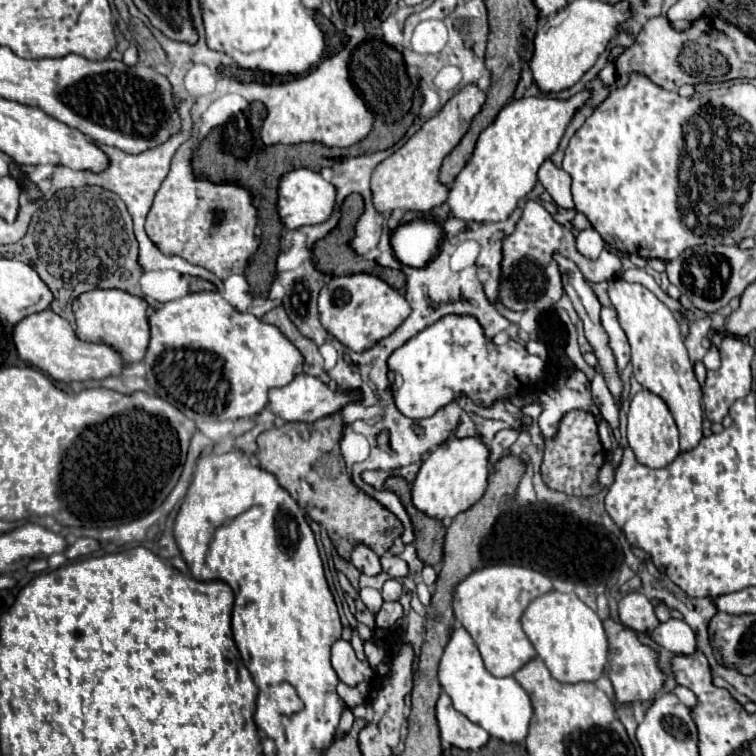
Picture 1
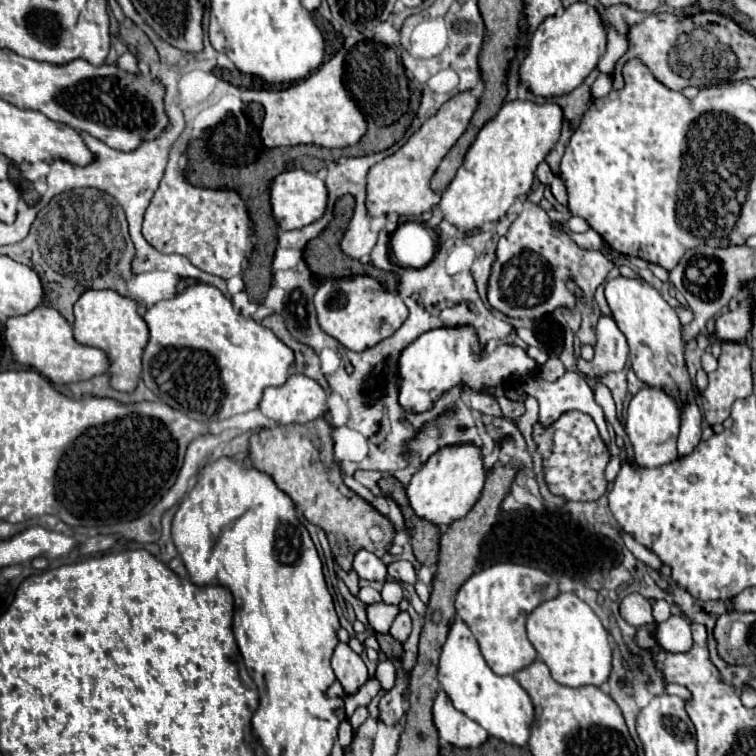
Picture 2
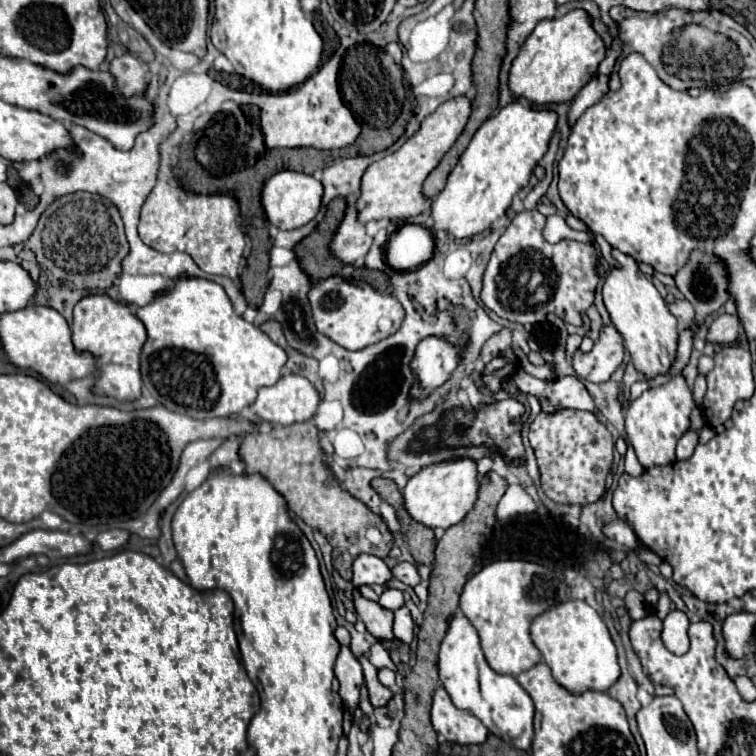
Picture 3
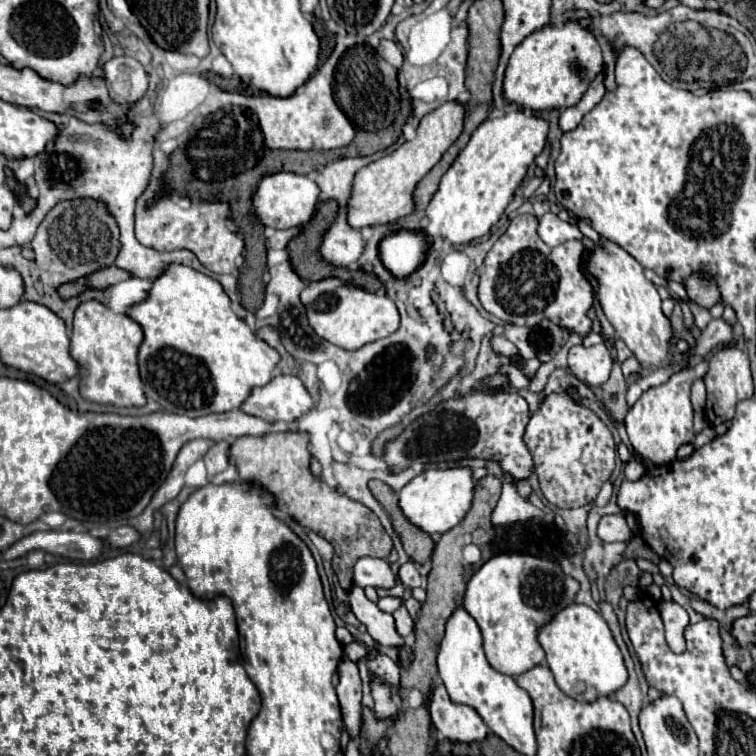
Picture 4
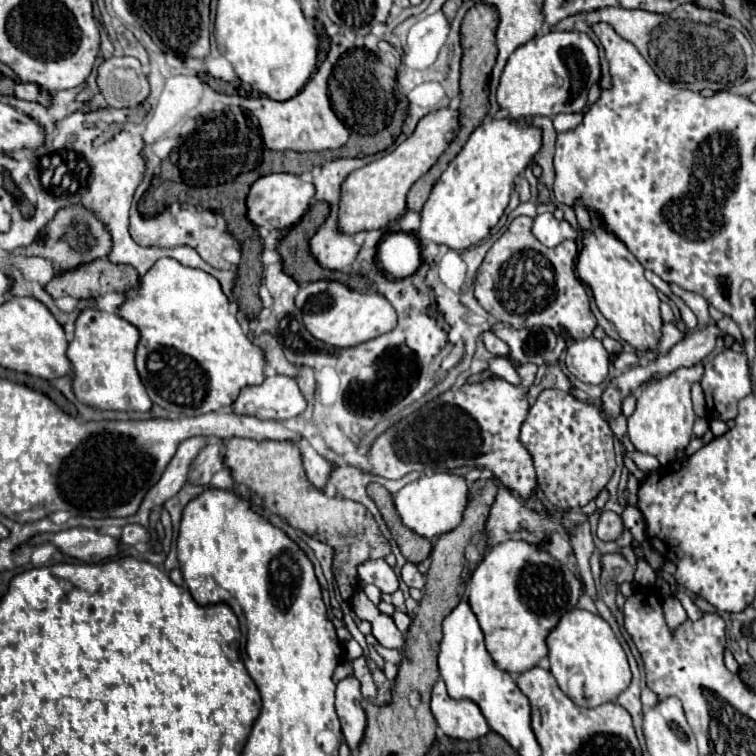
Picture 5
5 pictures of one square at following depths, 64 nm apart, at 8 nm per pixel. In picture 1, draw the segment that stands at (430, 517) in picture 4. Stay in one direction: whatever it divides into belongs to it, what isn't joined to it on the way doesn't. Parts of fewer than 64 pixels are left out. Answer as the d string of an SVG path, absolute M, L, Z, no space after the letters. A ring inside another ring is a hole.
M478 436L468 438L448 438L442 442L434 452L430 452L412 482L412 502L418 510L424 514L444 520L454 518L456 514L470 508L476 500L482 498L486 484L488 484L488 472L490 472L490 450Z

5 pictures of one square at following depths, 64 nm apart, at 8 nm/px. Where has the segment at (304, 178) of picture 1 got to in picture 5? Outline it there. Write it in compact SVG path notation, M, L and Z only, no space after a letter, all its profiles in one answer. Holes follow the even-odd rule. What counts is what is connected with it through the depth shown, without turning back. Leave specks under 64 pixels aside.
M268 174L268 176L262 176L252 184L250 194L246 198L248 218L256 226L268 228L268 230L292 228L294 224L298 224L306 216L312 200L314 200L314 194L316 194L314 184L302 180L296 174Z

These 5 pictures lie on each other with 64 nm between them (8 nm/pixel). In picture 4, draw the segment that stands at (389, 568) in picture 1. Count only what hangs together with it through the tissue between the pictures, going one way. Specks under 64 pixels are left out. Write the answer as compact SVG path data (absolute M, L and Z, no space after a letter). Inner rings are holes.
M406 562L406 564L402 564L400 566L400 570L398 570L398 578L402 580L402 584L404 586L408 586L408 588L416 588L416 586L420 586L420 574L418 574L418 570L416 570L416 566L414 566L414 562Z

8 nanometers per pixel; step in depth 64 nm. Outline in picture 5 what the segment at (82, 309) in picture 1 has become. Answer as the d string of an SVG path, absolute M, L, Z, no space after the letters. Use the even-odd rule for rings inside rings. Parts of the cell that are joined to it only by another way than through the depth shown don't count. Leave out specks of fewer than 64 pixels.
M84 308L76 318L74 340L70 342L66 352L74 366L72 388L76 398L88 406L102 410L150 410L152 402L134 364L134 352L138 342L138 328L122 316L100 312L96 308Z

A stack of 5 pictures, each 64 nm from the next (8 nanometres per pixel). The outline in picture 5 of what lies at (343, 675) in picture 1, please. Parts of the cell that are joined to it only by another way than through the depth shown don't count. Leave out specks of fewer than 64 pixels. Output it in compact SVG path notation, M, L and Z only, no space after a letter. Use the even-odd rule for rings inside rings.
M352 674L340 680L336 686L336 712L342 722L342 734L352 752L358 748L366 728L366 714L360 702L362 702L362 692L358 678Z

